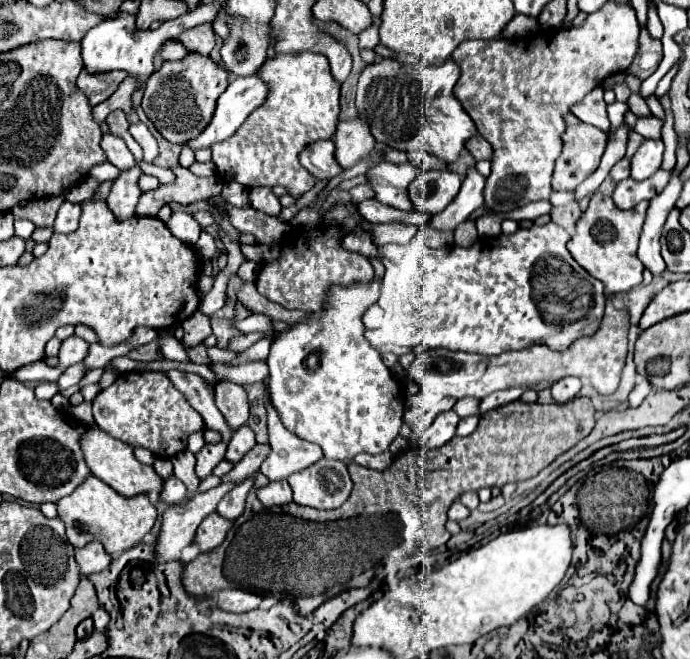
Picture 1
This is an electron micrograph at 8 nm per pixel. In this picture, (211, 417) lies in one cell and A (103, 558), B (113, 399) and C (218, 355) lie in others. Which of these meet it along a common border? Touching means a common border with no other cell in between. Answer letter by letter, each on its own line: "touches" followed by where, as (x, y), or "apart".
A: apart
B: touches (186, 399)
C: apart

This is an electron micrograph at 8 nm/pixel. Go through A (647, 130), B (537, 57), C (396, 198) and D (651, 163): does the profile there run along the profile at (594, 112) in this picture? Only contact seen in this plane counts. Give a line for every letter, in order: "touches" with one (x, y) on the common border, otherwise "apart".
A: apart
B: touches (585, 96)
C: apart
D: apart

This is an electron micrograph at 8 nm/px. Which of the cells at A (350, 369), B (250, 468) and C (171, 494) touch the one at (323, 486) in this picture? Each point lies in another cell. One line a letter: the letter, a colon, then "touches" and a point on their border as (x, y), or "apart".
A: touches (335, 459)
B: apart
C: apart

